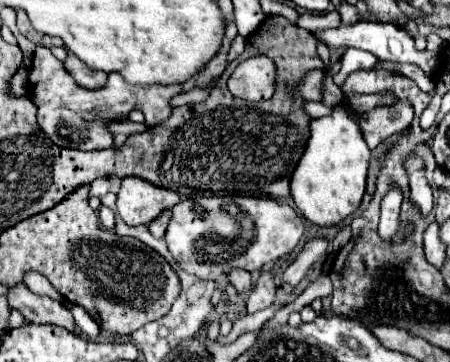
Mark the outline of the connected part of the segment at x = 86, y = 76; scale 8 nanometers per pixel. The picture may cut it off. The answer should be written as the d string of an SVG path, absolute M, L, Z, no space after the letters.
M68 53L68 59L64 61L66 69L72 73L74 81L84 87L84 89L100 89L106 85L106 79L108 79L108 73L104 71L94 71L90 67L86 67L76 55Z

